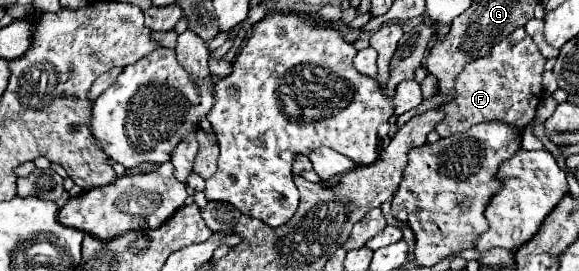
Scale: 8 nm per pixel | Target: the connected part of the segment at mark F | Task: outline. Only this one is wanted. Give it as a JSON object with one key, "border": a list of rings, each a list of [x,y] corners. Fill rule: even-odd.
{"border":[[[525,28],[515,30],[499,44],[495,44],[487,56],[465,64],[463,72],[455,78],[453,98],[439,106],[439,110],[445,112],[445,118],[435,126],[437,134],[441,138],[451,136],[457,132],[465,132],[475,124],[491,120],[501,120],[523,130],[533,120],[535,110],[543,98],[543,64],[545,58],[539,54]]]}

